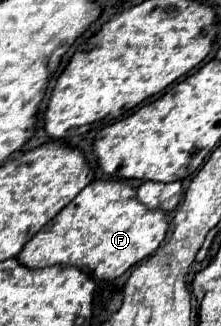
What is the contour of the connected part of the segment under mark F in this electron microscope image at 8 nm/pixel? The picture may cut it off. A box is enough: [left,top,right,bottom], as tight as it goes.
[17,180,169,280]

